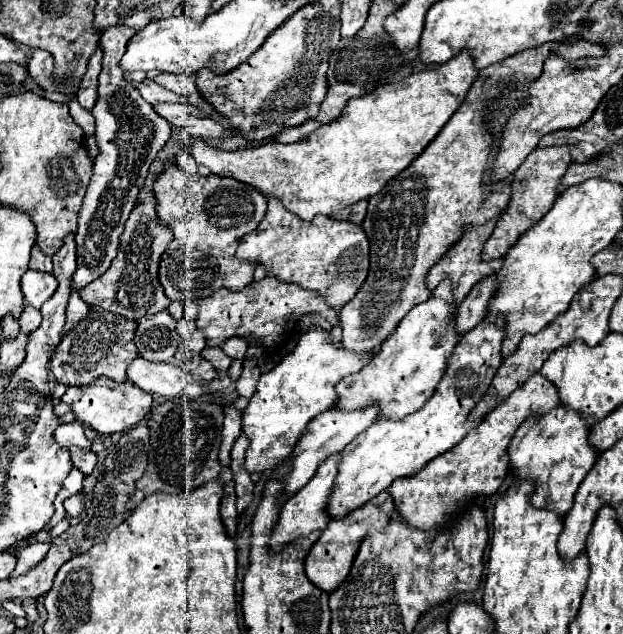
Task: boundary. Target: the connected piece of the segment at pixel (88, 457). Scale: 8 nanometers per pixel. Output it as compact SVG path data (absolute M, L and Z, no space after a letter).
M72 447L68 451L70 451L72 465L80 469L84 475L92 475L92 471L96 469L96 455L88 449L78 449L78 447Z

